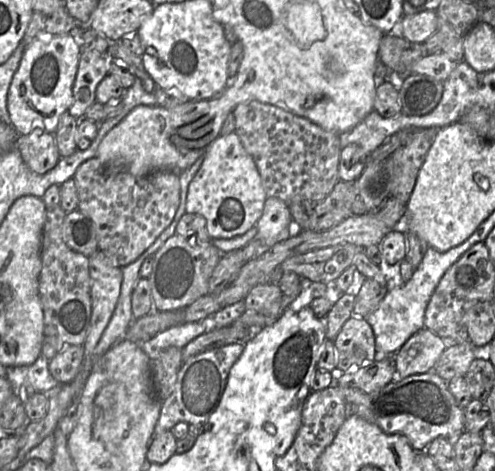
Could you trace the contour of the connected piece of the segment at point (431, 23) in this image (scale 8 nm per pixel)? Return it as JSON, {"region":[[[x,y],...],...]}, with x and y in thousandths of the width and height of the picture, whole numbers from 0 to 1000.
{"region":[[[859,21],[842,30],[814,34],[792,66],[830,89],[857,91],[869,76],[883,68],[885,32],[881,21]]]}

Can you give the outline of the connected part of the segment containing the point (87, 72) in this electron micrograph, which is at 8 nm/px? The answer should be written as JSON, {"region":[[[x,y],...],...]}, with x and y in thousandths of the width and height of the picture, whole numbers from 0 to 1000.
{"region":[[[164,108],[145,185],[147,219],[137,231],[149,251],[166,253],[176,229],[194,217],[196,183],[222,155],[224,136],[216,110]]]}

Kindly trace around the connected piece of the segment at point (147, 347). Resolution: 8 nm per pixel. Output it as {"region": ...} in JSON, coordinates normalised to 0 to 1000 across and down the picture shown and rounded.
{"region":[[[410,679],[400,684],[372,684],[319,707],[293,726],[273,728],[281,732],[307,766],[335,739],[345,735],[372,739],[384,724],[416,705],[420,703],[416,703]]]}

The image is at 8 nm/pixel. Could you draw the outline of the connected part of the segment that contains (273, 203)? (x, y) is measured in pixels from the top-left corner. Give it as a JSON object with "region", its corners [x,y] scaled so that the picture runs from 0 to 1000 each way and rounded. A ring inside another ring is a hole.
{"region":[[[541,418],[517,482],[515,507],[543,527],[582,505],[592,488],[592,467],[582,435],[564,420]]]}

